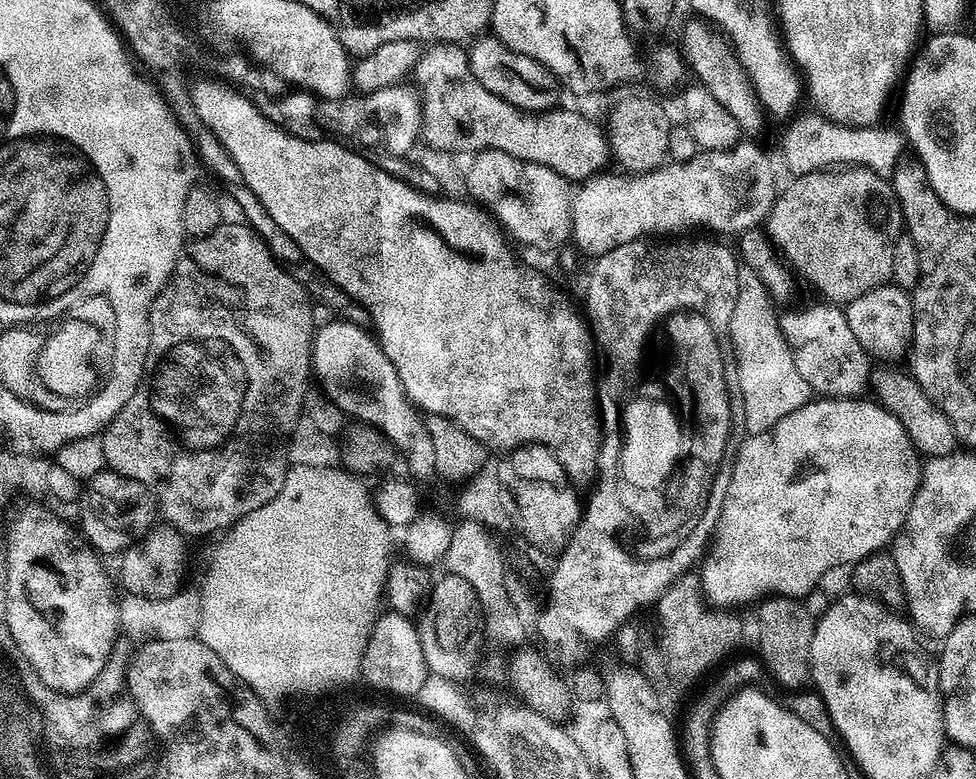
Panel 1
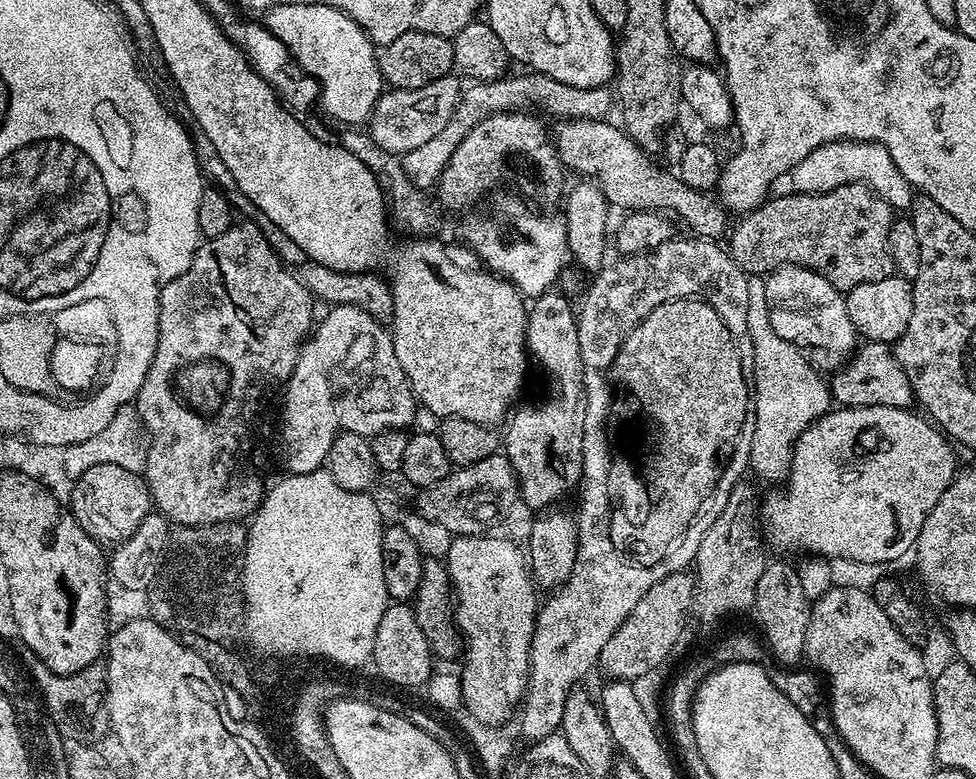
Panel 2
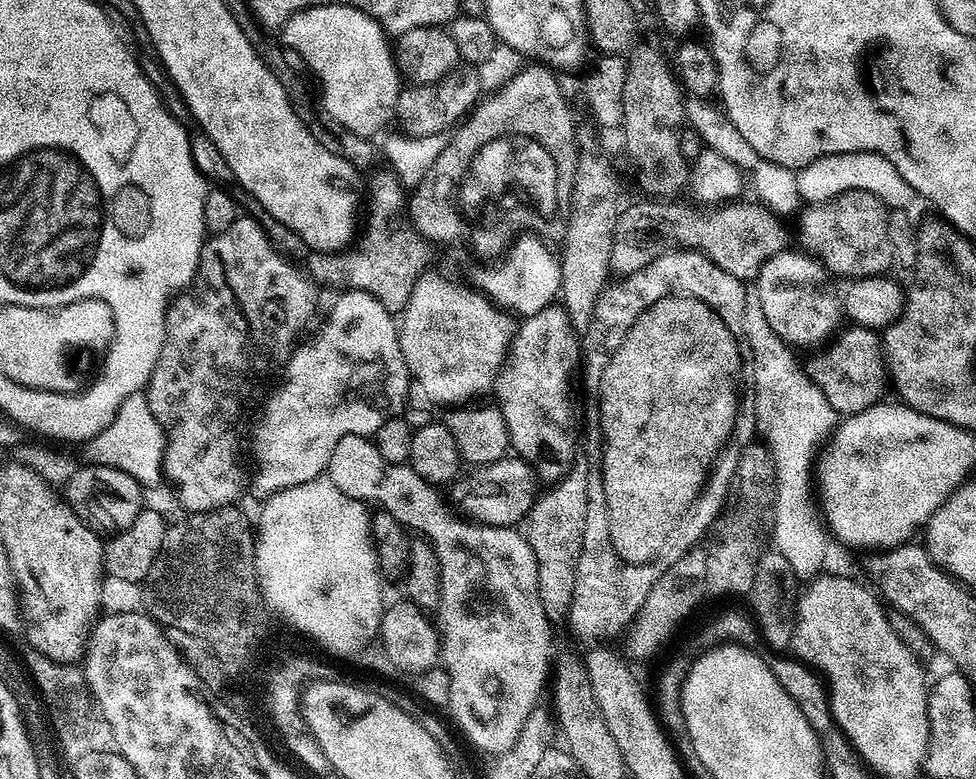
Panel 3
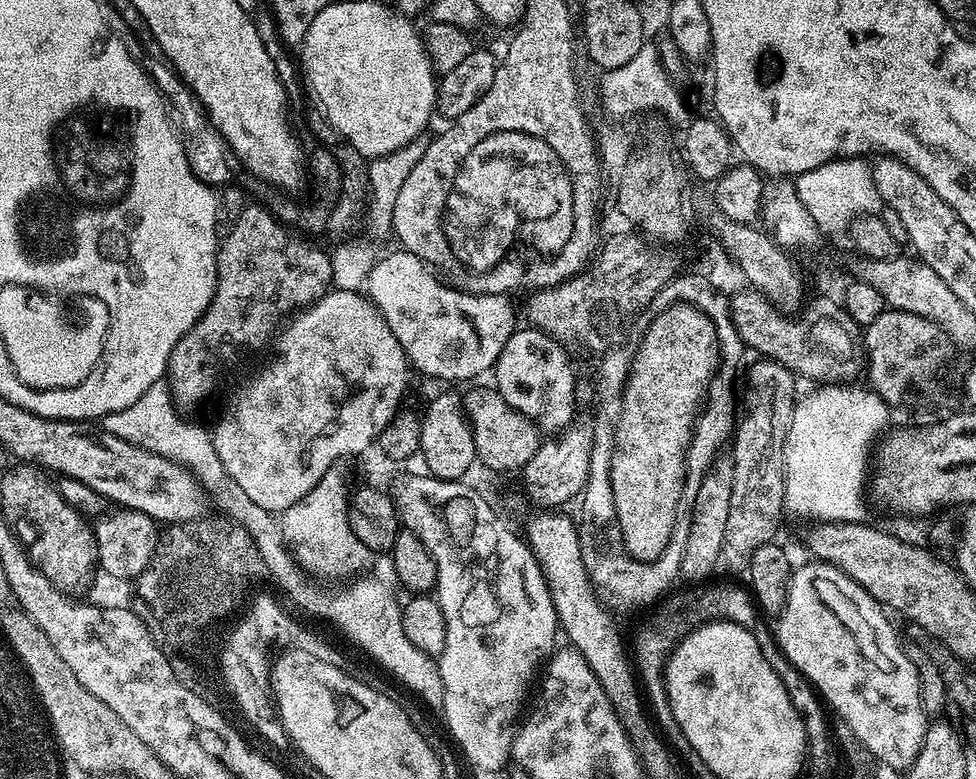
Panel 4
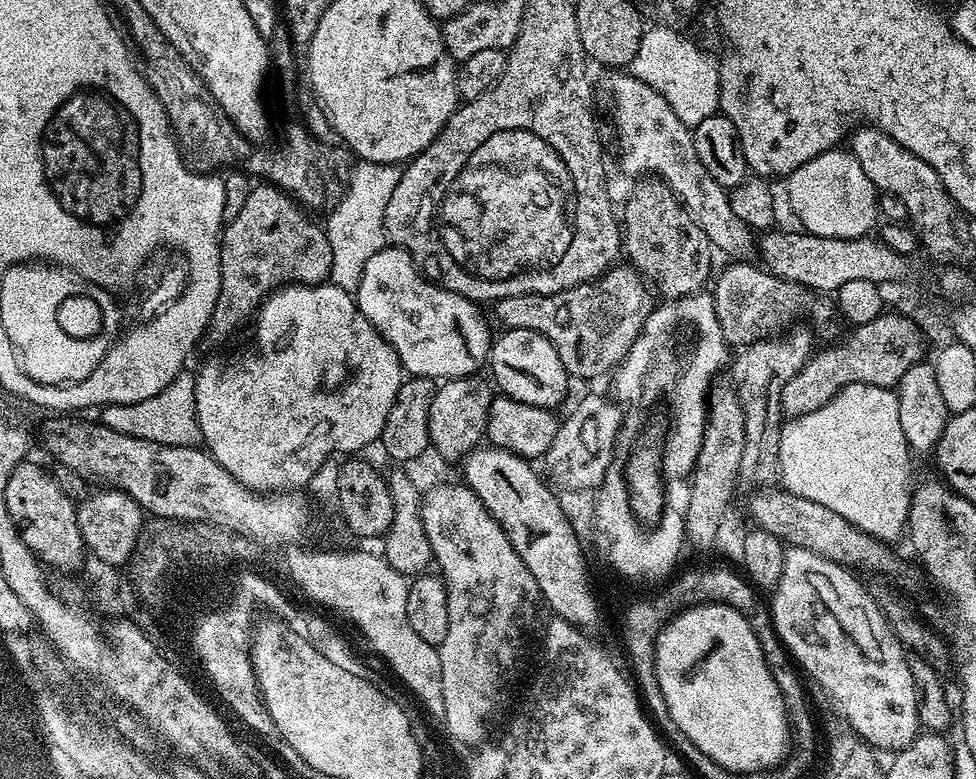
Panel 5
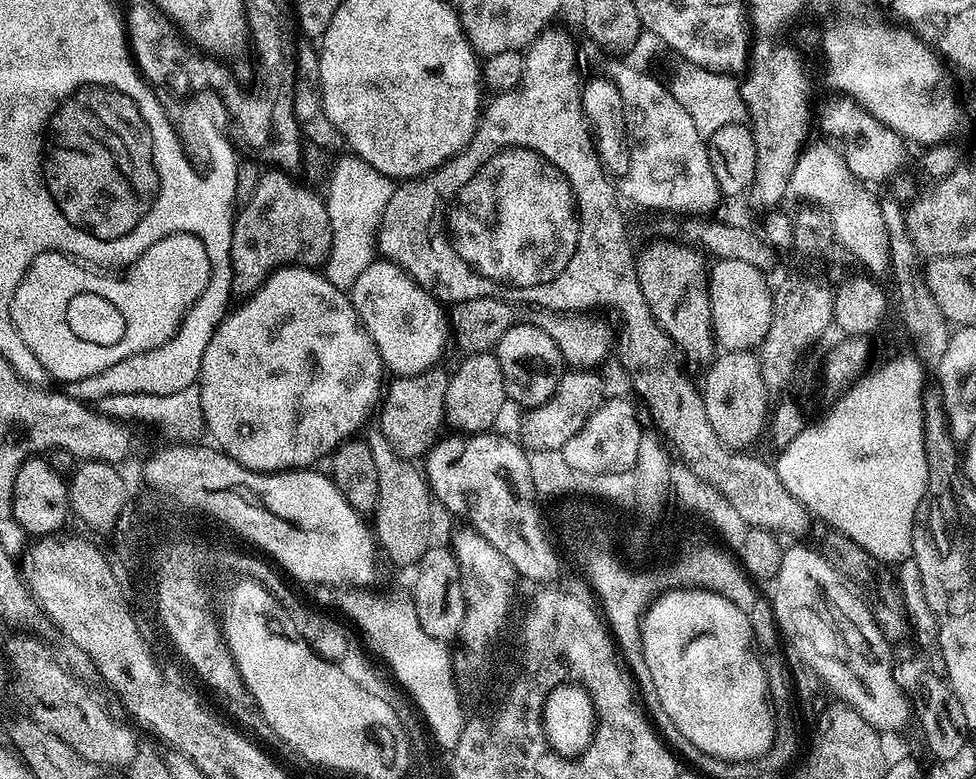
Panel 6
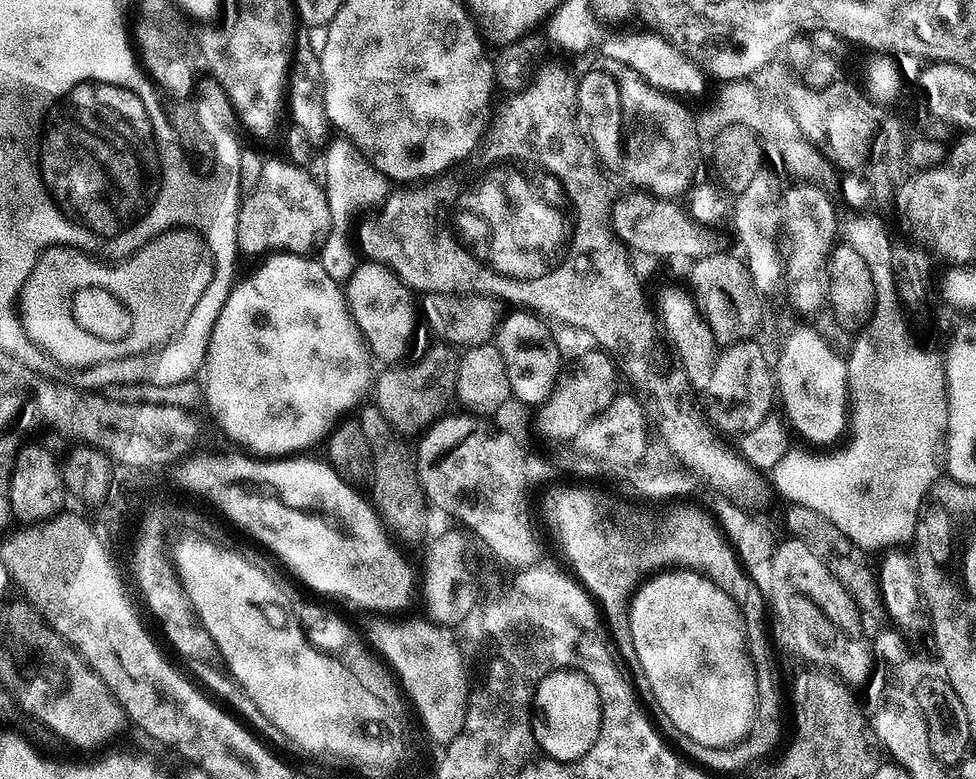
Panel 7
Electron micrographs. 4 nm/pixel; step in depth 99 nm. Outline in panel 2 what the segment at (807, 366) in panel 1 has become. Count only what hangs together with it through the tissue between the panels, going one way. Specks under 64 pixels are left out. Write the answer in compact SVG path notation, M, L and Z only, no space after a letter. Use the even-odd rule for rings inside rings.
M785 264L769 272L764 282L770 326L778 338L786 338L821 374L831 374L846 364L858 347L858 333L846 314L845 293L831 285L822 273Z

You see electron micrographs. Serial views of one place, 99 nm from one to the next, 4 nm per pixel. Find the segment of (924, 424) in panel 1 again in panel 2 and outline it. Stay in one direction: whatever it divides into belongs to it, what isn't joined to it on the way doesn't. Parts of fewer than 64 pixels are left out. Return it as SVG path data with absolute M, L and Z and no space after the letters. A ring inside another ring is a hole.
M873 340L861 343L848 362L831 373L830 391L833 401L845 408L890 406L911 409L914 404L912 387L902 366L898 366L893 345Z

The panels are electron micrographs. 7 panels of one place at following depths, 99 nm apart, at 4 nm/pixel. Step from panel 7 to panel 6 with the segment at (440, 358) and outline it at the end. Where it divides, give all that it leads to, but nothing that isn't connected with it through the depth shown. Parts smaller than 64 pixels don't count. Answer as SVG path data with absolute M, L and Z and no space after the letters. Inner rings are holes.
M433 366L413 376L395 377L383 393L378 408L378 430L402 458L419 461L419 456L420 459L427 457L432 447L438 443L439 436L436 435L444 424L444 398L449 377L449 373L442 369L443 367Z

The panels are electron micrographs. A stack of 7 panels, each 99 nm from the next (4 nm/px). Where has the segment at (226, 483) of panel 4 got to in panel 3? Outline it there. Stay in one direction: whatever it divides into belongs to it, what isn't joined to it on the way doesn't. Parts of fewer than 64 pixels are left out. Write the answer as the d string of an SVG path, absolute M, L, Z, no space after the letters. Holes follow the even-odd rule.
M135 392L122 402L114 422L89 441L88 448L93 463L124 471L134 477L142 488L151 491L164 480L164 451L167 448L167 436L164 428L150 411L149 400L144 392Z

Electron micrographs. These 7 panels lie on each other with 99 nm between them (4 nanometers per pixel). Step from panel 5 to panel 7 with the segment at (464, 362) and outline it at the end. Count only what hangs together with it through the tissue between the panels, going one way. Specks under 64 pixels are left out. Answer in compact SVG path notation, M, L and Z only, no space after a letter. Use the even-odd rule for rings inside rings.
M371 262L357 263L352 277L346 282L346 295L348 298L348 309L358 326L360 333L364 335L364 341L368 343L368 351L372 353L377 361L381 360L381 365L392 366L403 361L408 352L408 343L412 340L412 331L418 324L418 304L414 299L411 288L407 288L393 272L389 271L384 264L373 264Z

